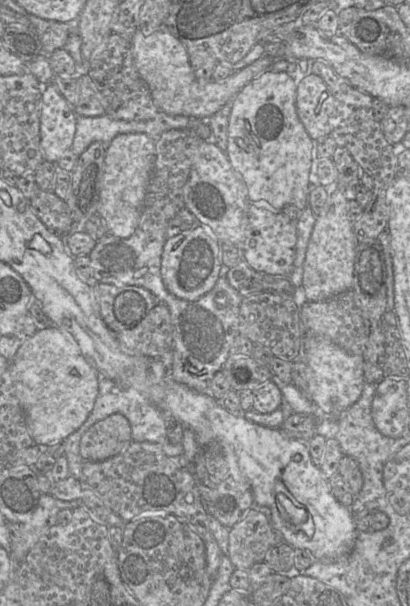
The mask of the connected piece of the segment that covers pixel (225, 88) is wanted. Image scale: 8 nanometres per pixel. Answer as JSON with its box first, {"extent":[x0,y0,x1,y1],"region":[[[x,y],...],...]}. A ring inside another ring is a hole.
{"extent":[131,27,274,119],"region":[[[166,27],[145,35],[137,29],[131,41],[135,68],[147,85],[156,107],[171,116],[188,116],[209,119],[251,81],[268,71],[274,59],[264,55],[254,63],[222,81],[199,82],[189,62],[184,45]]]}

